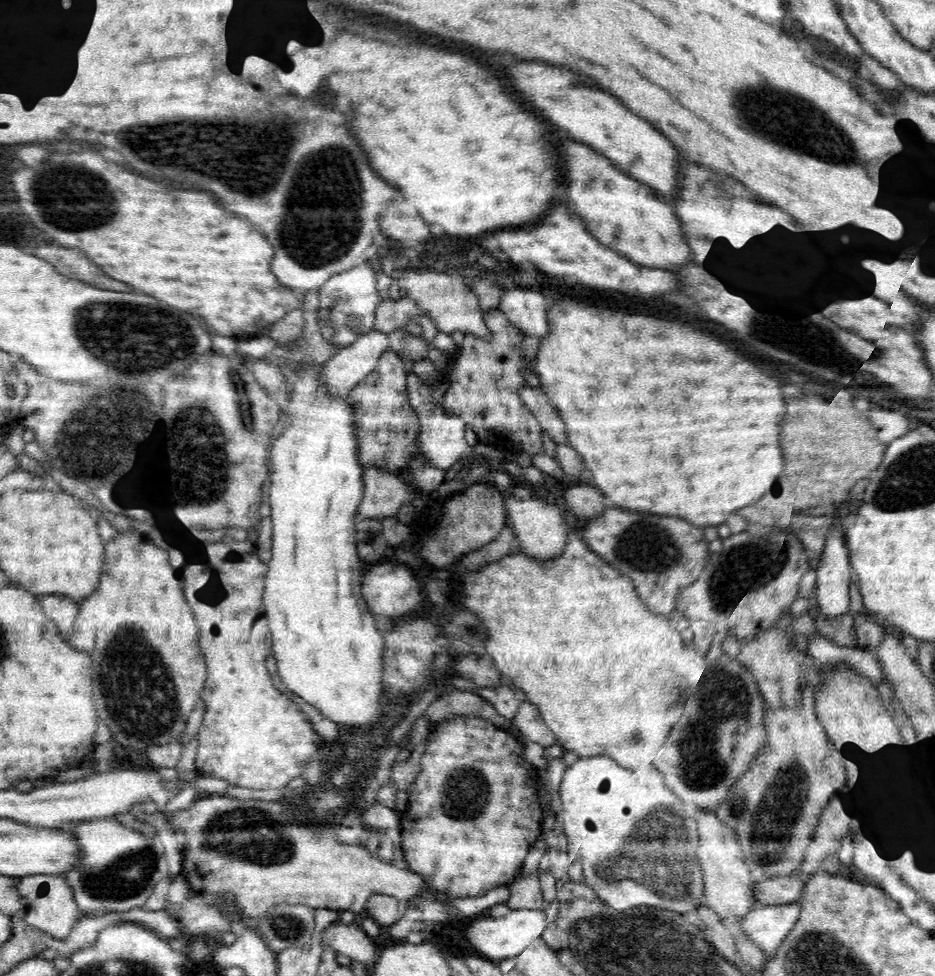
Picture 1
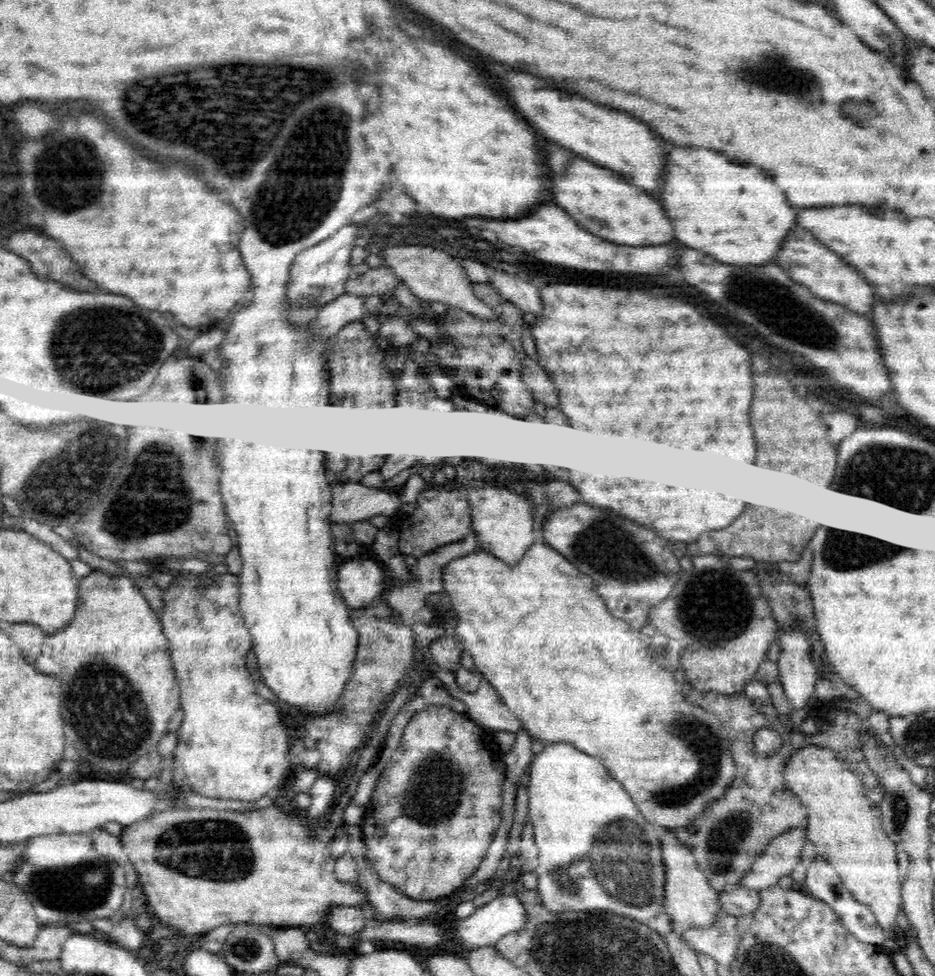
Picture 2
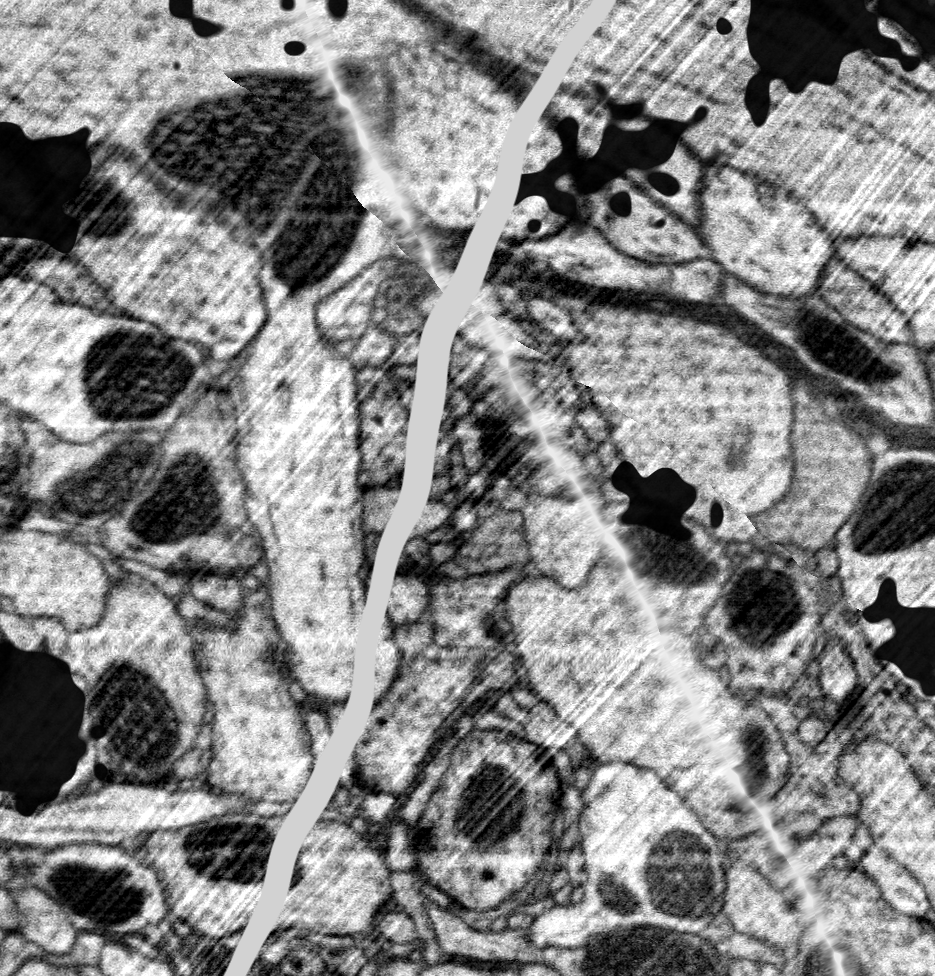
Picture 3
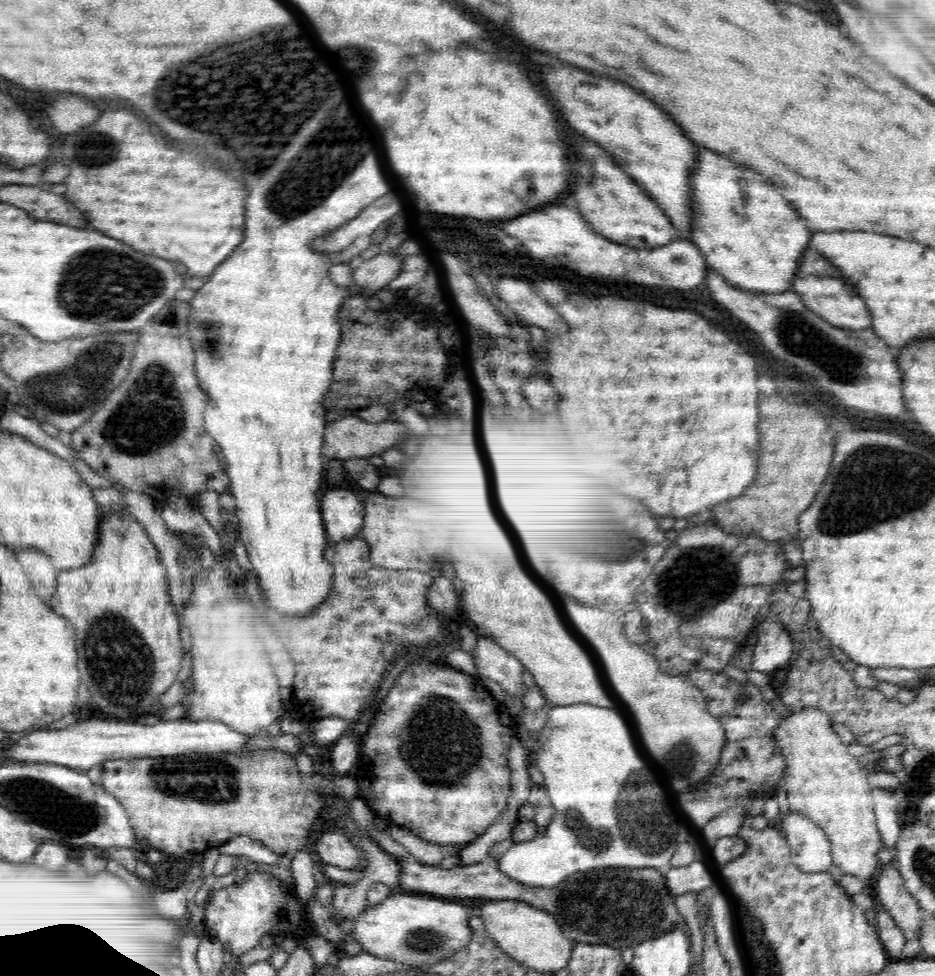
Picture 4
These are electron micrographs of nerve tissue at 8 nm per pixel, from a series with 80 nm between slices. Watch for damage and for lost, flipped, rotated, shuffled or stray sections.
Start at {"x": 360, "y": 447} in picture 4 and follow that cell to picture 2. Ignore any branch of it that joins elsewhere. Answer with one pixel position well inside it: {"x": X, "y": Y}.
{"x": 353, "y": 502}

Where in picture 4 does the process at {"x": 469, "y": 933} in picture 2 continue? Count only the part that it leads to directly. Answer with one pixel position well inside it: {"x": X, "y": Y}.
{"x": 619, "y": 804}

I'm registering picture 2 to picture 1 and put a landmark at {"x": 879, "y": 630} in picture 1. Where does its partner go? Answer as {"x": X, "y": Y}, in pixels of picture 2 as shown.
{"x": 847, "y": 701}

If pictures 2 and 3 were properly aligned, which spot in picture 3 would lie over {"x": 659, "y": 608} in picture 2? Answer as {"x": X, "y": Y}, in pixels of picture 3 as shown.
{"x": 707, "y": 605}

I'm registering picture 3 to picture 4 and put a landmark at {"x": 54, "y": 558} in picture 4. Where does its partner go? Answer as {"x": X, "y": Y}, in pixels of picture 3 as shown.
{"x": 67, "y": 626}

